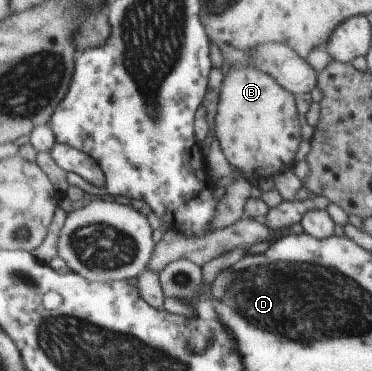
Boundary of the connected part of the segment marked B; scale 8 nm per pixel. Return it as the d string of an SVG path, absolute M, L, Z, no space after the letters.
M237 65L224 73L214 129L222 153L233 169L253 179L292 169L303 141L295 97L263 70Z

